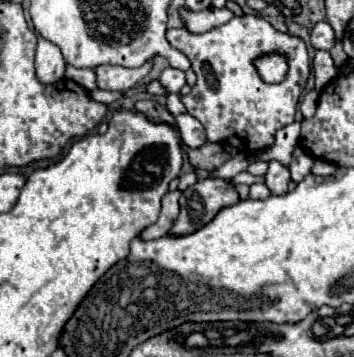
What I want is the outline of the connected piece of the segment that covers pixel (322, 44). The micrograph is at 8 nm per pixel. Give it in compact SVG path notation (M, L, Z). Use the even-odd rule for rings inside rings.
M321 21L311 29L311 45L315 49L325 49L325 51L329 51L335 45L335 33L327 21Z

